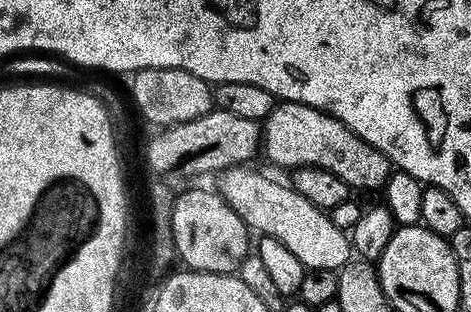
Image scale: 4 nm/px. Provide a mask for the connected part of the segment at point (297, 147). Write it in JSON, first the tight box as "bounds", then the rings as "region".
{"bounds":[261,101,392,190],"region":[[[282,101],[275,104],[261,126],[261,152],[274,165],[285,171],[299,169],[301,165],[324,167],[332,175],[340,175],[351,190],[378,189],[385,186],[390,178],[392,166],[390,160],[368,143],[360,139],[343,123],[330,114],[314,109],[311,105],[301,105],[295,101]]]}

